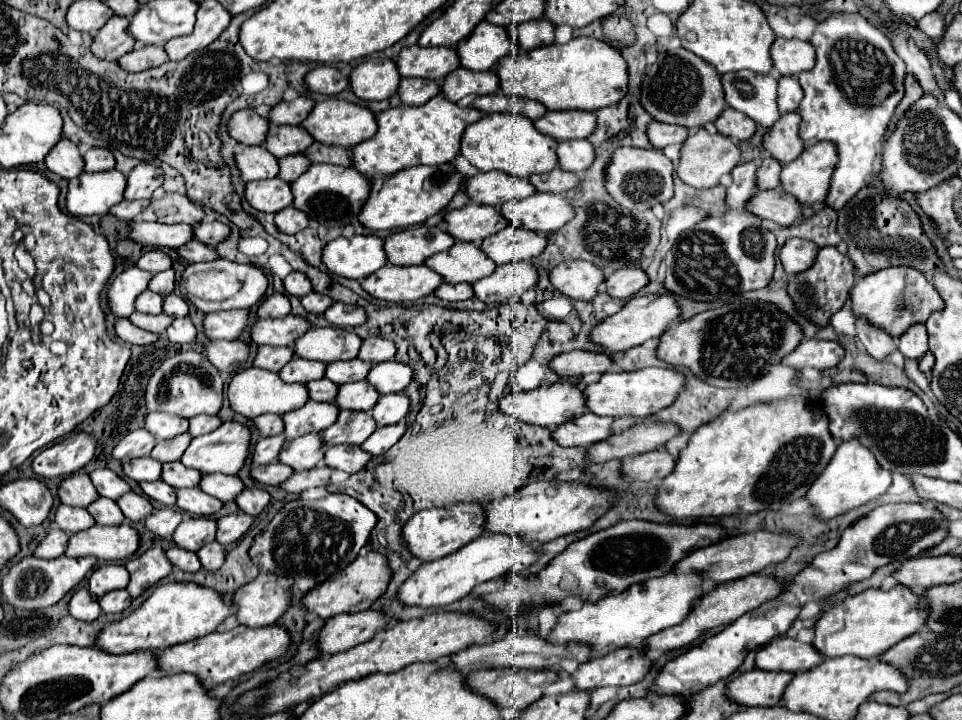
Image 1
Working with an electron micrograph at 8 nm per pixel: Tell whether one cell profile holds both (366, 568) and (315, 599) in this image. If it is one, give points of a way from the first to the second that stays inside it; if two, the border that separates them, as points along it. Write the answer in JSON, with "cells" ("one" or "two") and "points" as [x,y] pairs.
{"cells":"one","points":[[341,581]]}

